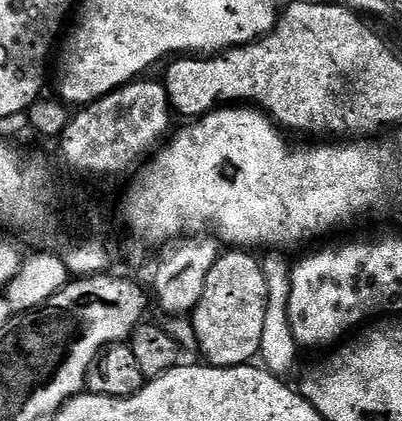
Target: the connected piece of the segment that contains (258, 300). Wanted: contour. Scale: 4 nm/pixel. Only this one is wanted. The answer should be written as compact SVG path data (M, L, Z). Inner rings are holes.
M228 249L221 254L216 260L214 269L210 269L210 277L206 277L206 289L202 293L202 301L198 301L198 305L191 313L192 328L196 334L196 347L198 351L204 354L203 362L210 367L243 367L251 364L253 360L259 356L260 342L262 341L262 329L266 325L266 277L264 276L264 268L259 258L255 259L255 254L249 253L244 249Z

